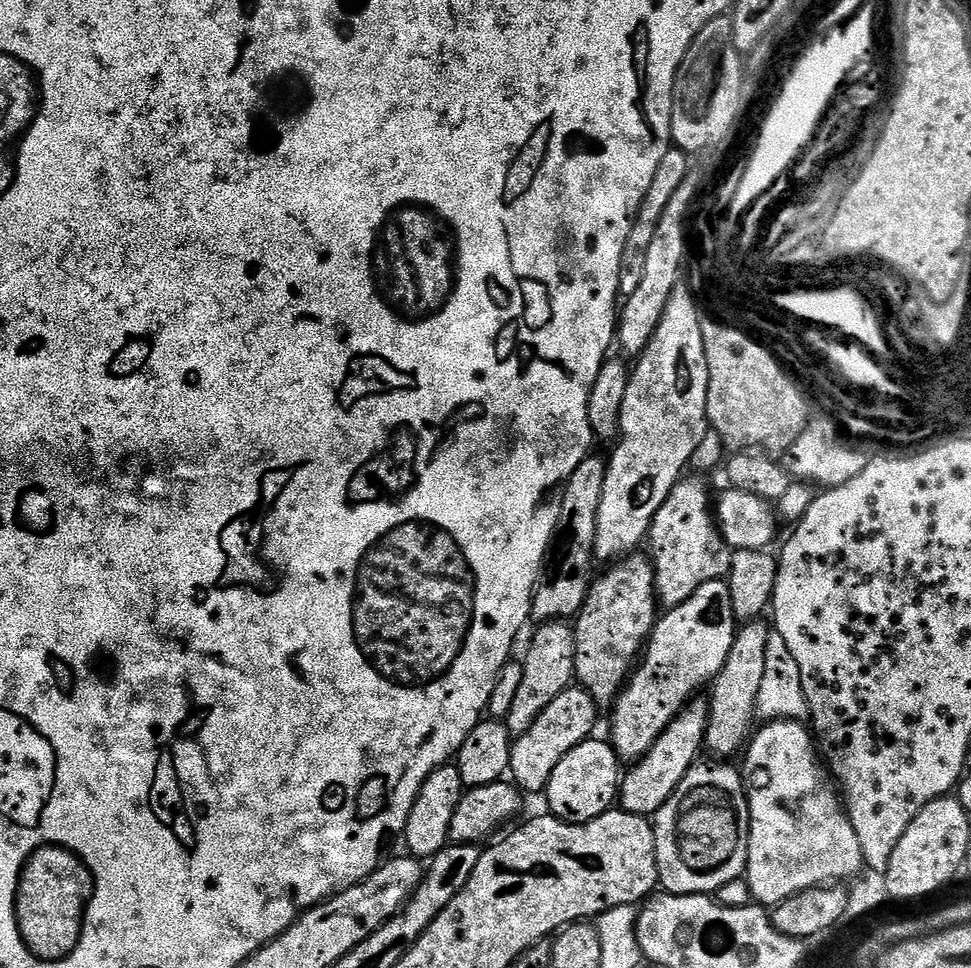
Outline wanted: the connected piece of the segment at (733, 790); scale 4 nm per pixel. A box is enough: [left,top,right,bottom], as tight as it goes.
[654,762,752,896]

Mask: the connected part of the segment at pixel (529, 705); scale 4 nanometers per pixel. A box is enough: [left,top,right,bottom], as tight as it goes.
[506,620,576,738]

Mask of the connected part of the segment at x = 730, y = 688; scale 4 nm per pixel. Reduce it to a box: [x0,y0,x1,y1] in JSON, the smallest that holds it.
[704,619,770,758]

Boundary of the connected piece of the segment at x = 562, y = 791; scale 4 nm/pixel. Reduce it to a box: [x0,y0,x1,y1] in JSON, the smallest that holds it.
[546,738,622,824]

